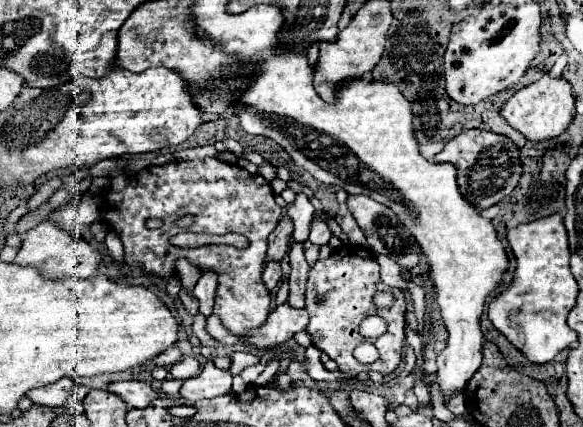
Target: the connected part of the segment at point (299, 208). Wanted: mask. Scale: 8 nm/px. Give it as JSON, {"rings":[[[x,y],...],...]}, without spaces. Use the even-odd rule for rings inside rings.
{"rings":[[[297,193],[297,199],[293,205],[287,205],[287,213],[295,225],[295,231],[293,231],[293,241],[297,243],[303,243],[307,241],[309,237],[309,227],[311,227],[311,219],[313,219],[313,205],[311,201],[307,199],[305,193]]]}

